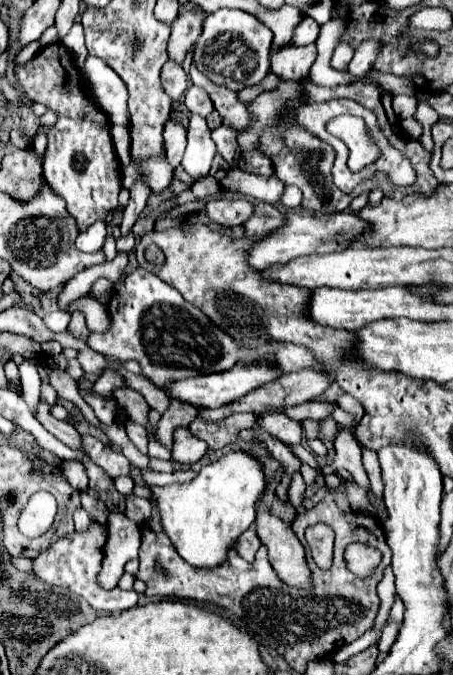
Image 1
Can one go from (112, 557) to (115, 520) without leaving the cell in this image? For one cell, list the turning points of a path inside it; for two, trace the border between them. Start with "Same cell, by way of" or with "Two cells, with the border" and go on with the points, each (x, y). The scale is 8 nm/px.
Same cell, by way of (115, 539)

